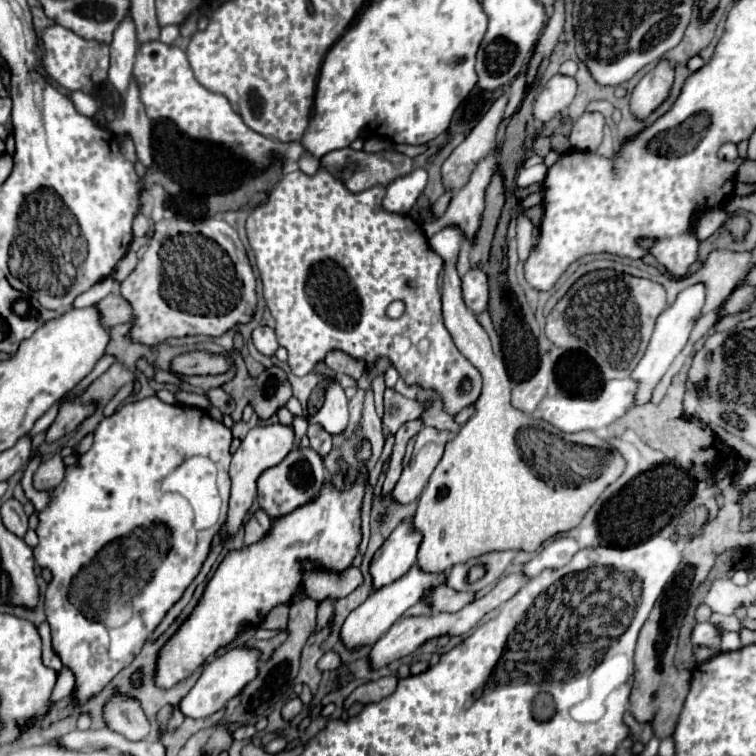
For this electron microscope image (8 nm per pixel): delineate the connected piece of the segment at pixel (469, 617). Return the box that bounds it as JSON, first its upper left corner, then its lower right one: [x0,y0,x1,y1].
[370,597,484,667]

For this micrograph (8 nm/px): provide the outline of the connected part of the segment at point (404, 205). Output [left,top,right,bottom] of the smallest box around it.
[382,169,428,213]

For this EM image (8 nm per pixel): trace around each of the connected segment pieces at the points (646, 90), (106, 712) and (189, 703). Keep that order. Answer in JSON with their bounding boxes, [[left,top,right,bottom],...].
[[630,59,674,117],[102,693,150,741],[180,645,260,717]]

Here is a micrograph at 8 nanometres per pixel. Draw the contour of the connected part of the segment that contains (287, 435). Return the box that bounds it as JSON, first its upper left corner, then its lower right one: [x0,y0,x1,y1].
[220,423,294,539]

